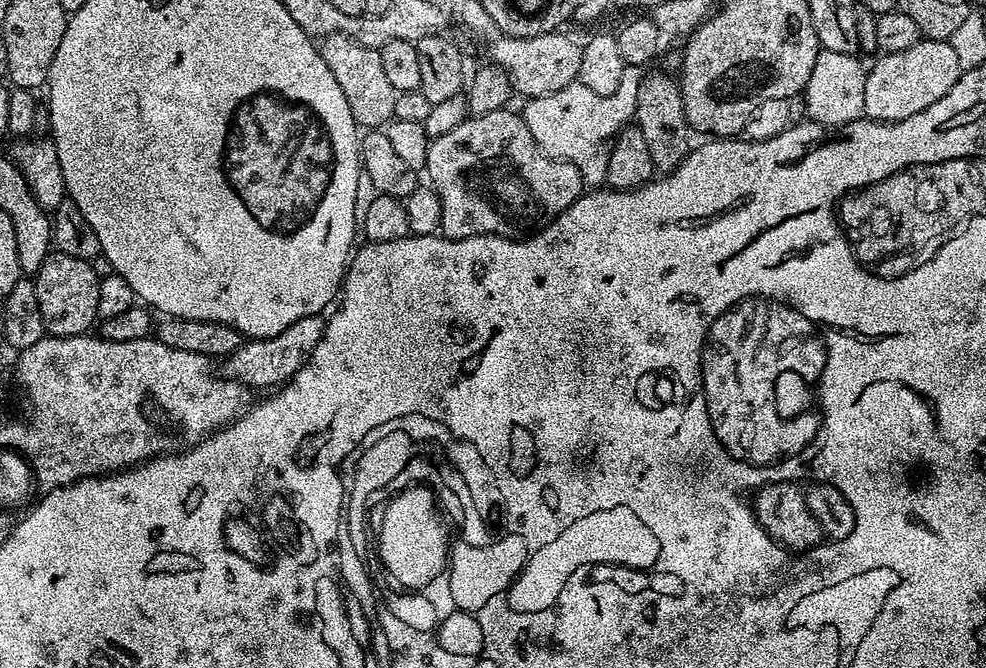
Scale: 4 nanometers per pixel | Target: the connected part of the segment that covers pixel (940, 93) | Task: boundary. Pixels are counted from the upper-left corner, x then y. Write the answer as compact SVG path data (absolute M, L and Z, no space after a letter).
M921 38L907 50L885 52L879 58L873 68L867 69L864 116L869 120L901 120L926 110L926 106L934 106L958 82L962 71L958 54L954 54L954 46L947 40Z

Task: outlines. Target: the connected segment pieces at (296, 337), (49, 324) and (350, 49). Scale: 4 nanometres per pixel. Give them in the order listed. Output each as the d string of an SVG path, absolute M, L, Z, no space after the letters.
M323 315L307 316L294 322L294 326L286 326L286 330L282 330L282 334L274 334L274 338L249 339L247 342L241 343L240 348L234 350L223 361L223 375L243 384L248 390L253 390L252 388L275 390L287 384L294 378L294 374L298 374L298 370L302 370L302 366L310 358L310 354L314 354L314 346L318 346L318 342L322 338L325 323Z
M57 251L49 255L48 261L35 273L34 283L38 294L38 310L42 310L45 329L54 336L83 336L89 331L92 323L98 320L98 286L100 278L96 277L89 261L68 257Z
M339 32L323 37L318 47L322 54L322 62L330 66L330 74L338 86L342 86L342 94L346 94L346 102L350 105L350 114L354 114L357 125L364 130L380 130L393 119L397 92L382 67L380 49L362 46L354 38Z

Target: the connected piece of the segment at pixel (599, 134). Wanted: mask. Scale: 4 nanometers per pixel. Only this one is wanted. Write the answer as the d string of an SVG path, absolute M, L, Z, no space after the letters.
M625 71L618 90L608 96L573 82L557 92L523 101L522 115L530 134L534 134L534 142L548 156L570 162L580 171L585 185L600 186L605 183L612 142L621 128L636 115L638 86L642 79L641 73L636 72L639 71Z

